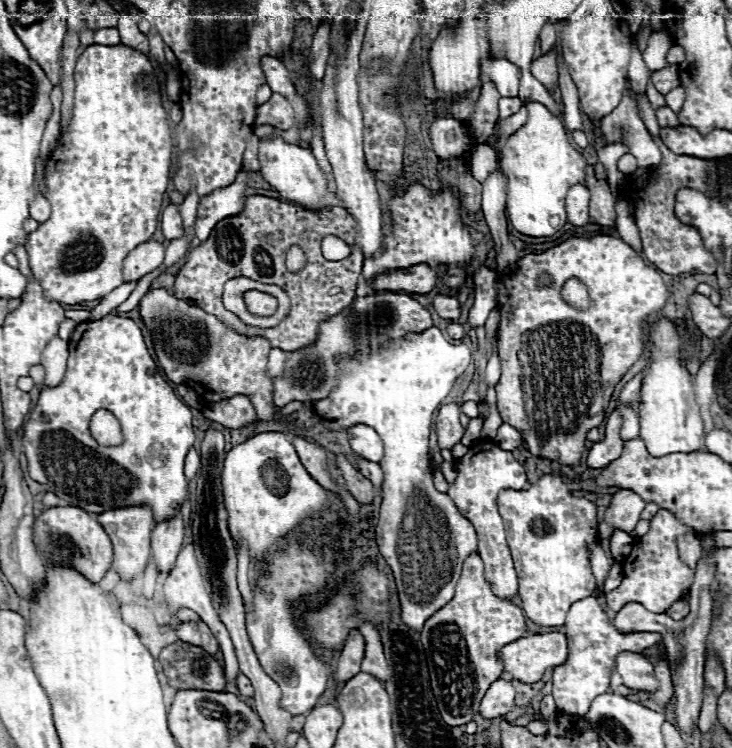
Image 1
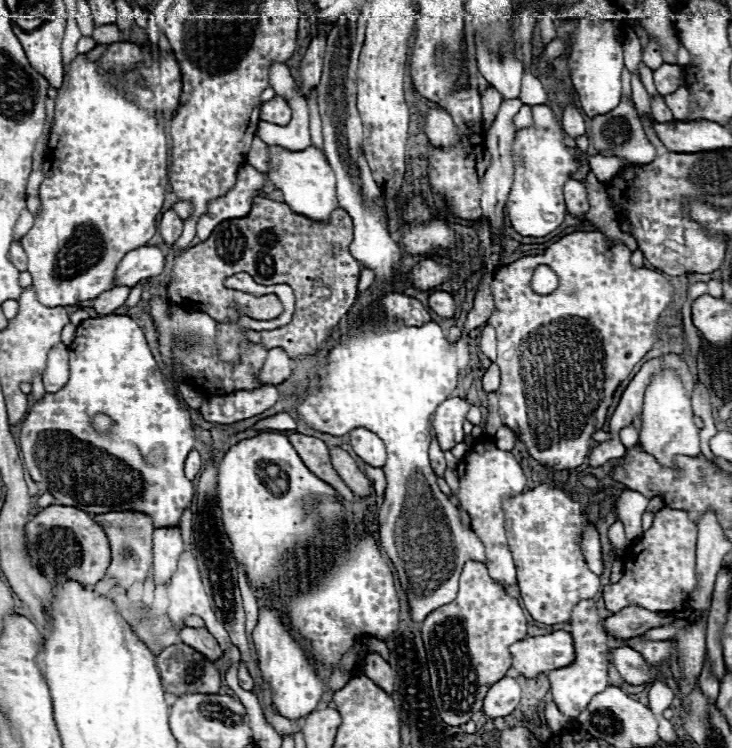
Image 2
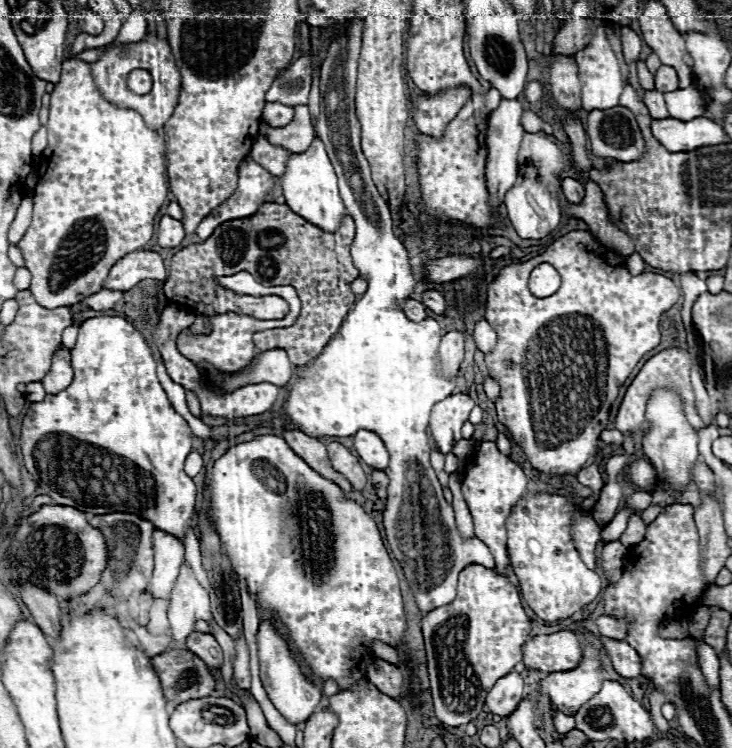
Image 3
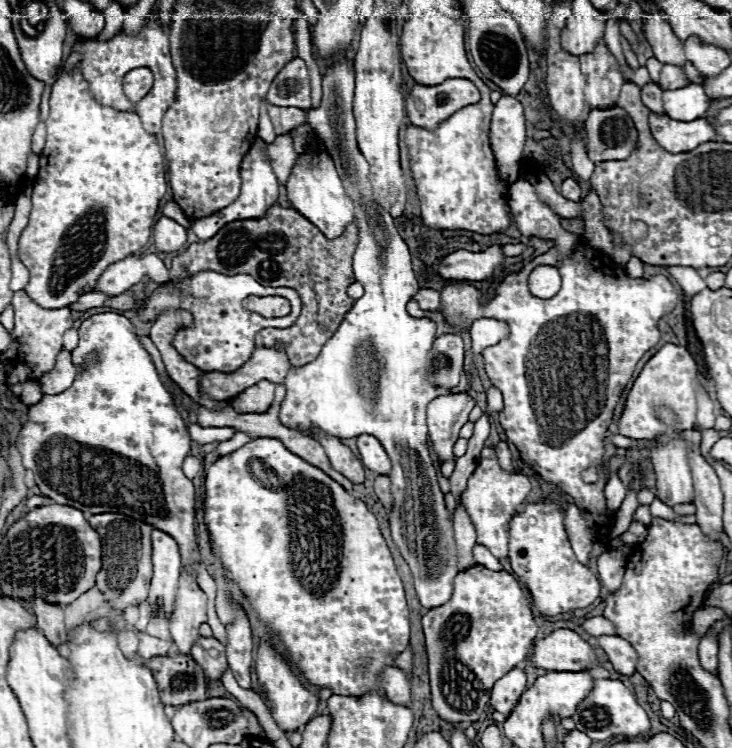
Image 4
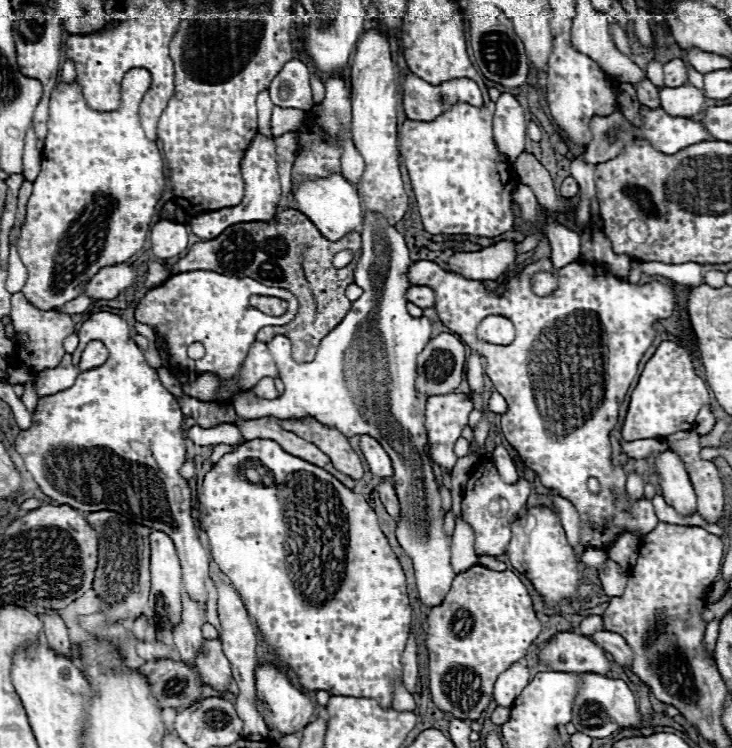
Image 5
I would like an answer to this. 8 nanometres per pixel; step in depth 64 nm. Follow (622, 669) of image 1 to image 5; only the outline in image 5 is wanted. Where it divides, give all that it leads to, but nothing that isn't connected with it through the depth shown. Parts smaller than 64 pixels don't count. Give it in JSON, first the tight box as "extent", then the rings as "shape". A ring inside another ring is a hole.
{"extent":[592,630,632,668],"shape":[[[598,630],[598,632],[592,634],[592,640],[600,648],[604,648],[620,666],[630,668],[630,664],[632,664],[632,650],[630,650],[630,646],[626,644],[626,640],[620,634],[608,632],[608,630]]]}

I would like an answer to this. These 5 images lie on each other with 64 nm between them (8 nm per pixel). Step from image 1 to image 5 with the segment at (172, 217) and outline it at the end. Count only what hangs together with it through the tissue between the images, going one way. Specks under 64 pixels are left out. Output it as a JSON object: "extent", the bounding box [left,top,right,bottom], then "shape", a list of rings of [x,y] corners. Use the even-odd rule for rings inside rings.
{"extent":[150,220,188,260],"shape":[[[160,220],[152,228],[150,242],[152,242],[152,254],[156,260],[174,258],[180,252],[184,252],[188,246],[186,226],[170,220]]]}

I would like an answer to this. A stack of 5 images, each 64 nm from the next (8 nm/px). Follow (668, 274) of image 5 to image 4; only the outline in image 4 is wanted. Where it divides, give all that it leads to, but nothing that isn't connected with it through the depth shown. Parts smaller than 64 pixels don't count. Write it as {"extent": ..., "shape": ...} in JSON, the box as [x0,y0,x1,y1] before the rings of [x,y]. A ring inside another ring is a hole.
{"extent":[664,266,707,300],"shape":[[[668,266],[664,270],[680,284],[685,296],[689,300],[694,294],[707,287],[705,281],[698,276],[698,270],[694,270],[692,266]]]}

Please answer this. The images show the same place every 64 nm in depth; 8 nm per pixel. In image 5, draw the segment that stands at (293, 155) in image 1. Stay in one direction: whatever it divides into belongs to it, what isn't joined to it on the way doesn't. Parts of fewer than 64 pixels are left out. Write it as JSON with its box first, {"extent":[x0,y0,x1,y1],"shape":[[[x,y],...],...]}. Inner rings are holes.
{"extent":[294,174,364,242],"shape":[[[332,174],[320,180],[308,180],[294,190],[294,198],[298,202],[298,210],[306,214],[330,242],[338,242],[350,232],[362,232],[364,214],[360,198],[356,190],[342,176]]]}

